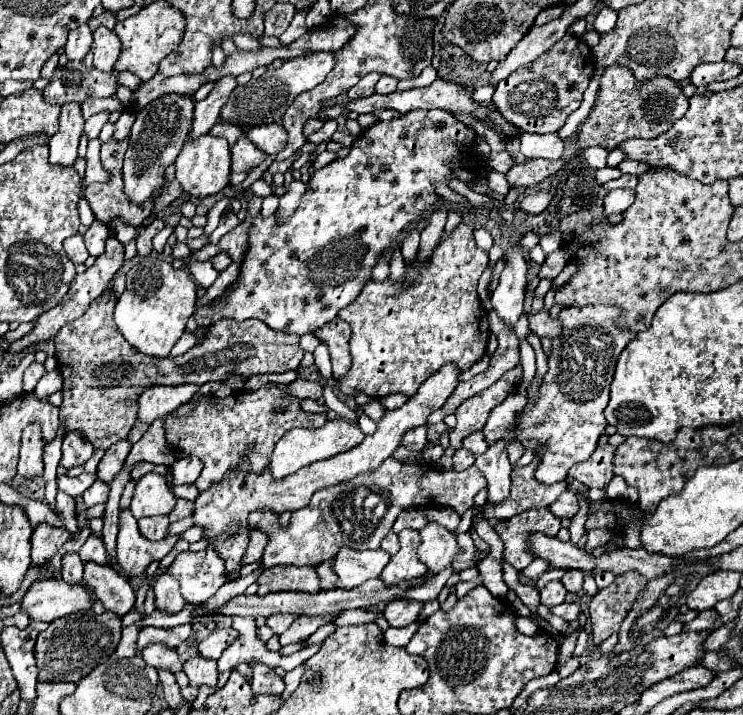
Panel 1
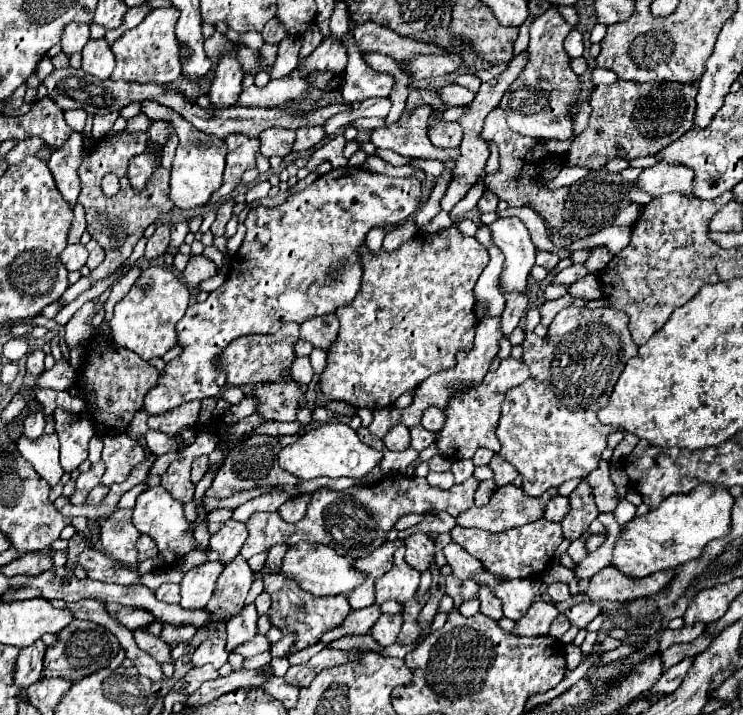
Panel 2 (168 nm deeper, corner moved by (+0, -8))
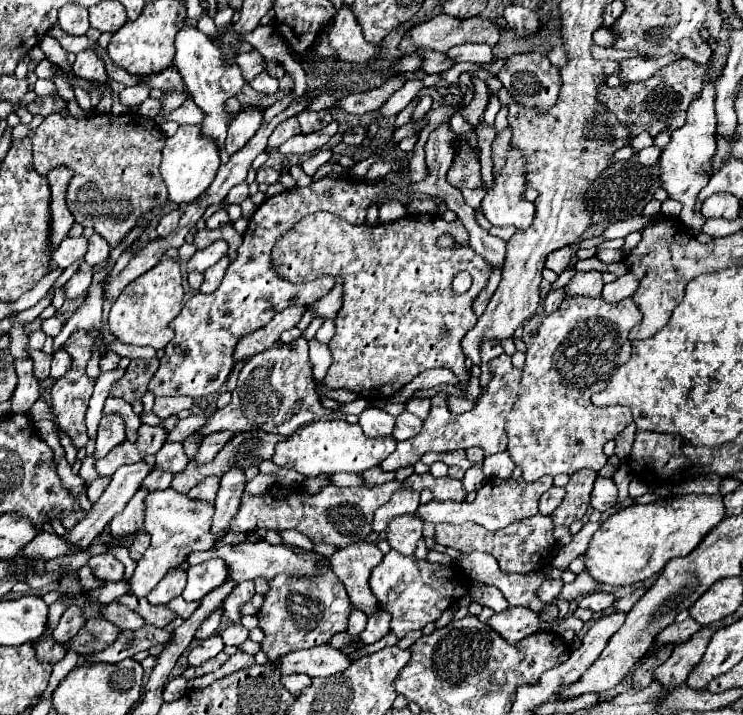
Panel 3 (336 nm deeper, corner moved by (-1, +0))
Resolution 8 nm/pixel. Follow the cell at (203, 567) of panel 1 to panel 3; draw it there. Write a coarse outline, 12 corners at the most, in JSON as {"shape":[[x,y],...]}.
{"shape":[[217,559],[187,569],[185,601],[201,601],[227,577]]}

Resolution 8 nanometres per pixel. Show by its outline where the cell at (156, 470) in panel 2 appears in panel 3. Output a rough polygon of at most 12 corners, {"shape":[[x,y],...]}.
{"shape":[[307,341],[249,359],[201,427],[289,437],[325,417]]}

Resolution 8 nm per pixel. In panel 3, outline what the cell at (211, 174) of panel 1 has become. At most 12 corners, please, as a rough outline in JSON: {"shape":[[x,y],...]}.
{"shape":[[201,125],[167,139],[161,177],[177,205],[213,183],[221,157]]}

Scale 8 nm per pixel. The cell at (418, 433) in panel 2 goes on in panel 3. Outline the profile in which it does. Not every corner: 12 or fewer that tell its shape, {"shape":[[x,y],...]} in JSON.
{"shape":[[401,413],[393,437],[411,439],[423,421],[413,413]]}

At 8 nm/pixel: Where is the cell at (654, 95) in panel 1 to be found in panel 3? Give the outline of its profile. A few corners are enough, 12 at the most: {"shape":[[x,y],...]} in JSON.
{"shape":[[677,61],[647,81],[599,87],[631,137],[685,125],[707,65]]}

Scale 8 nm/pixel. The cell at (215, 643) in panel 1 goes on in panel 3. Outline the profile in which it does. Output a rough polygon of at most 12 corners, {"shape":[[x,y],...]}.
{"shape":[[219,635],[199,641],[189,653],[189,665],[203,665],[223,647]]}

